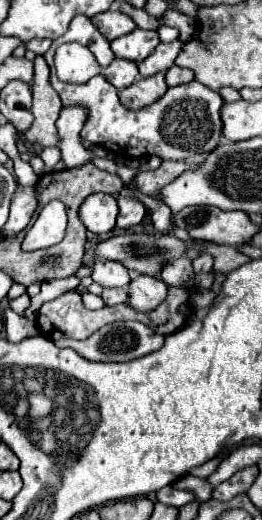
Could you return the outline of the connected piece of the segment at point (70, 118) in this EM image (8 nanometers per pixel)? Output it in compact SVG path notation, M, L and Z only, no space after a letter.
M64 107L60 111L60 117L56 121L56 129L58 129L58 149L60 149L60 157L62 163L72 169L72 167L82 167L86 163L90 163L94 157L108 157L114 159L110 151L106 151L104 147L92 147L86 149L80 141L80 129L84 123L84 107Z

